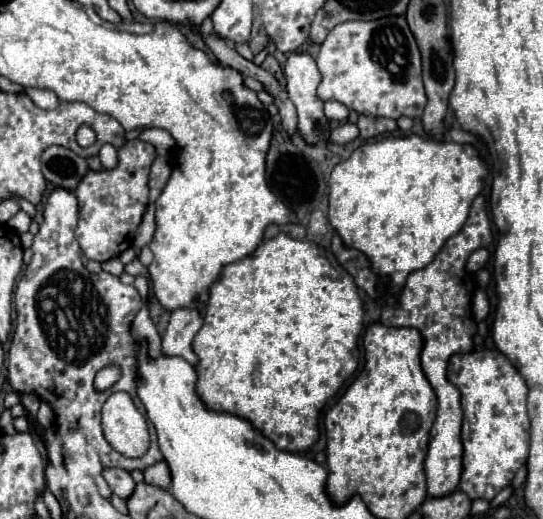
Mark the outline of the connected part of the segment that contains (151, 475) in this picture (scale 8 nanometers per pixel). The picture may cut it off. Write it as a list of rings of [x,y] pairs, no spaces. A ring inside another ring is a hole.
[[[162,460],[162,462],[156,462],[154,466],[146,468],[144,470],[144,482],[166,490],[170,486],[170,470],[168,470],[168,464]]]

